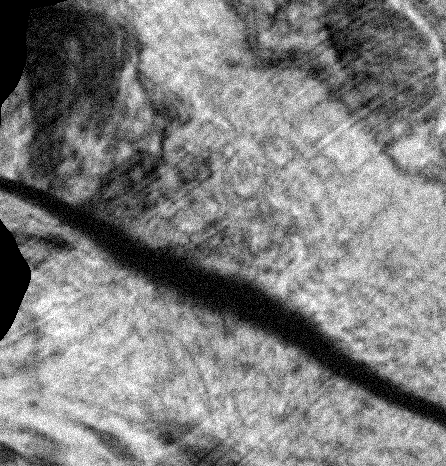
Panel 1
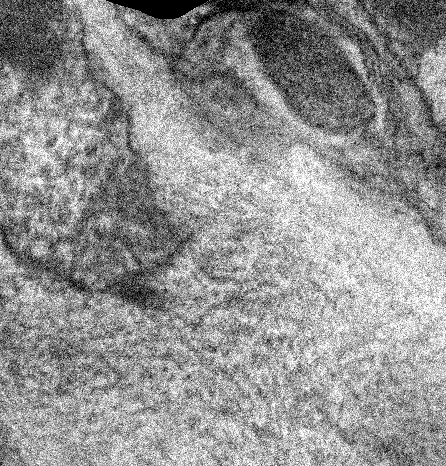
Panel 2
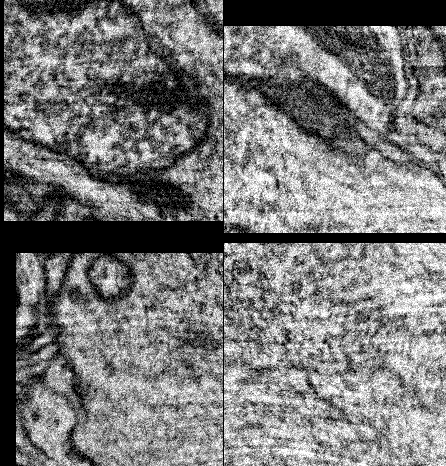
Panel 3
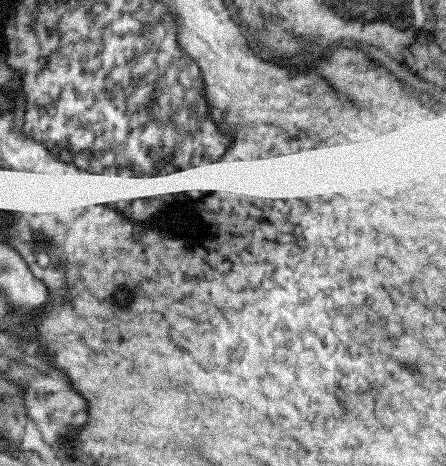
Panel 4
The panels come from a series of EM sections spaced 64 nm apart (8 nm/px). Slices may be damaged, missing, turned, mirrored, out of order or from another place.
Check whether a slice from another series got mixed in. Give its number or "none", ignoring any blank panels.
none

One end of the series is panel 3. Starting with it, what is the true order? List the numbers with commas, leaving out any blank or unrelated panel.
3, 4, 2, 1

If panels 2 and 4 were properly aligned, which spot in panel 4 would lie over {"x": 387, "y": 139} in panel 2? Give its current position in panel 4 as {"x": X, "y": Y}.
{"x": 424, "y": 22}

